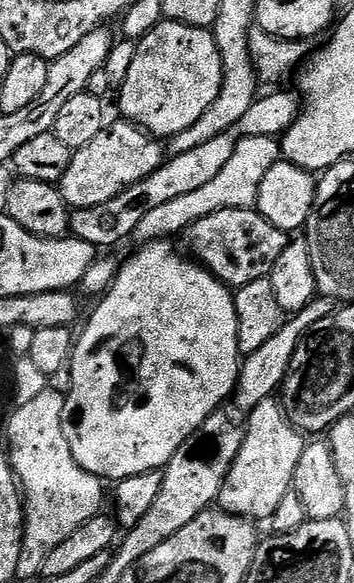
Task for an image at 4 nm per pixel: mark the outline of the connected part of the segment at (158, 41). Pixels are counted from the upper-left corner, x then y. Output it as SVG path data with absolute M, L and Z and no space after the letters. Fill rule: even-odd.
M166 20L154 26L144 38L138 39L136 55L129 67L123 85L118 87L119 110L124 119L135 123L148 135L159 140L170 140L175 134L185 132L204 116L206 110L221 90L222 60L211 30L189 28L185 24Z

